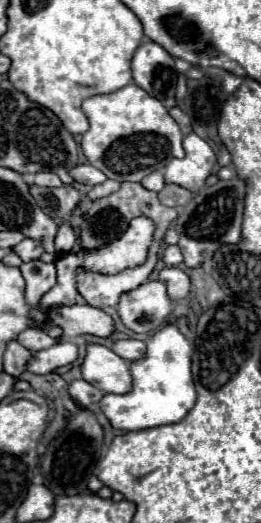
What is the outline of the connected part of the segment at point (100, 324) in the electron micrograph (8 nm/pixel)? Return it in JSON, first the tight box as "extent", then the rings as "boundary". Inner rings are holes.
{"extent":[47,304,115,342],"boundary":[[[89,304],[53,308],[49,310],[47,318],[51,324],[63,328],[63,336],[61,336],[63,342],[67,342],[69,338],[81,336],[81,334],[109,338],[115,330],[113,318],[107,312],[93,308]]]}

